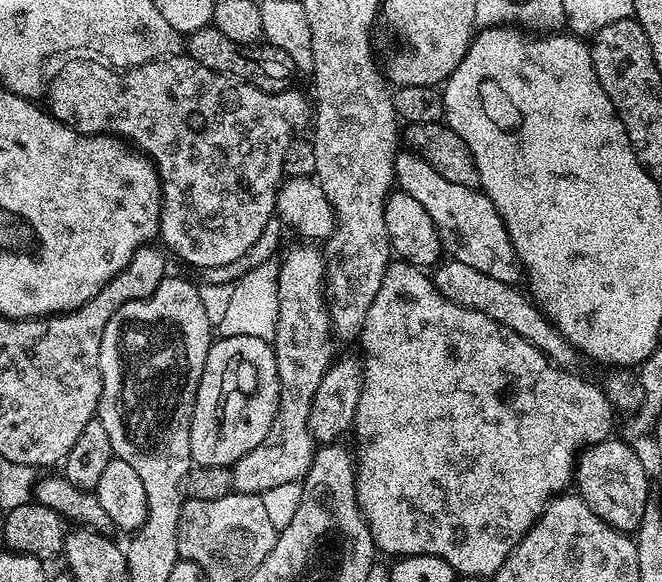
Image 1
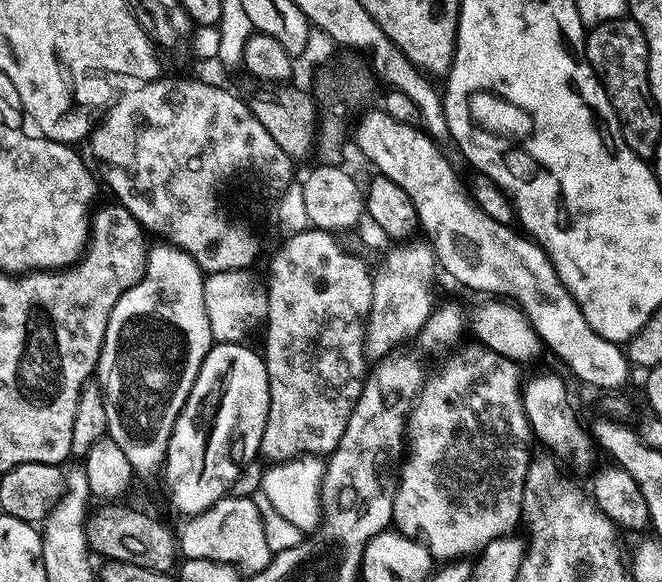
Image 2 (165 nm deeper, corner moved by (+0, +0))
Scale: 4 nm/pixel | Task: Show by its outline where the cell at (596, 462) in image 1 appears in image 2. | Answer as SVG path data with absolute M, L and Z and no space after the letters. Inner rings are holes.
M540 376L529 385L523 387L522 399L524 412L528 416L528 423L532 427L533 435L537 441L546 444L557 459L568 456L573 468L584 474L590 471L596 462L597 445L593 440L591 431L584 426L567 386L558 376Z

